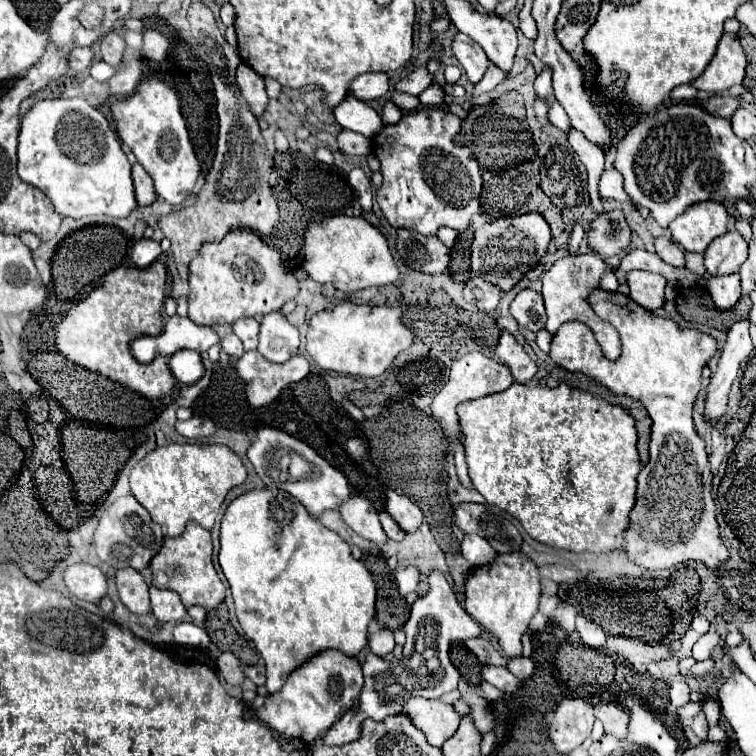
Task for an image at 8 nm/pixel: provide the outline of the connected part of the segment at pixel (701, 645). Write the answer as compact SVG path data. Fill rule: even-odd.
M706 633L706 635L702 635L698 641L696 641L696 645L692 647L692 657L696 659L696 661L704 661L704 659L708 659L710 655L712 655L712 649L718 645L718 641L720 641L720 635L718 633Z

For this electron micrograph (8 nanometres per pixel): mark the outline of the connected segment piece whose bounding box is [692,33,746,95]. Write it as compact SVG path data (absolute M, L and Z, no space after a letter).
M724 33L718 43L714 59L692 85L700 91L722 95L732 85L742 83L744 69L746 69L746 55L742 51L740 41L736 39L736 35Z

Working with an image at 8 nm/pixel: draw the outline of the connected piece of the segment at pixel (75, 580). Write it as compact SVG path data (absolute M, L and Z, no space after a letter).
M88 563L70 565L64 571L64 585L72 597L98 603L106 595L106 577L102 571Z

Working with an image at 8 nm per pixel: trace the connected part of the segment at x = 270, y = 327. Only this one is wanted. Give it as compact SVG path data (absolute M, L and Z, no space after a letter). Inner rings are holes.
M274 311L262 317L258 351L266 359L274 363L284 363L292 355L296 355L298 345L300 345L300 331L286 319L282 311Z

